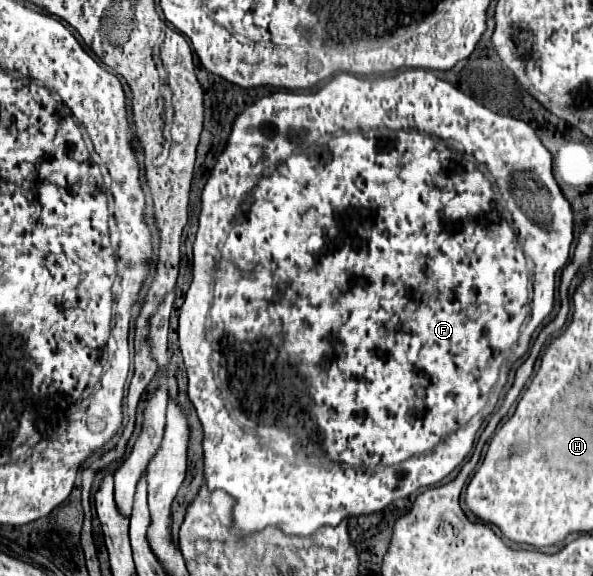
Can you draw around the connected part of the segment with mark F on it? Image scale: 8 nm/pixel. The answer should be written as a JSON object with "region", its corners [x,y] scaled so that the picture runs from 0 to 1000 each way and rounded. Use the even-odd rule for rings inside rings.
{"region":[[[712,118],[681,122],[658,135],[604,135],[594,128],[570,128],[526,163],[465,160],[445,167],[398,205],[388,236],[391,247],[384,247],[381,260],[371,267],[341,333],[344,372],[337,372],[337,396],[325,422],[325,483],[304,535],[300,583],[317,646],[317,688],[344,740],[347,844],[354,851],[374,847],[398,865],[391,920],[411,931],[465,910],[482,927],[523,931],[540,913],[570,913],[580,899],[637,889],[668,865],[688,865],[708,847],[732,844],[772,806],[779,806],[798,780],[803,753],[818,726],[833,715],[863,634],[890,608],[890,594],[904,566],[931,542],[934,486],[938,472],[948,469],[961,448],[968,378],[958,347],[931,306],[931,267],[884,208],[826,194],[759,142],[749,142],[725,122]],[[742,240],[779,267],[745,267],[749,253]],[[897,479],[904,479],[904,549],[894,535]],[[398,639],[405,639],[398,653],[401,670],[405,660],[411,670],[401,684],[388,677],[388,663],[381,656],[371,656],[374,646]]]}

